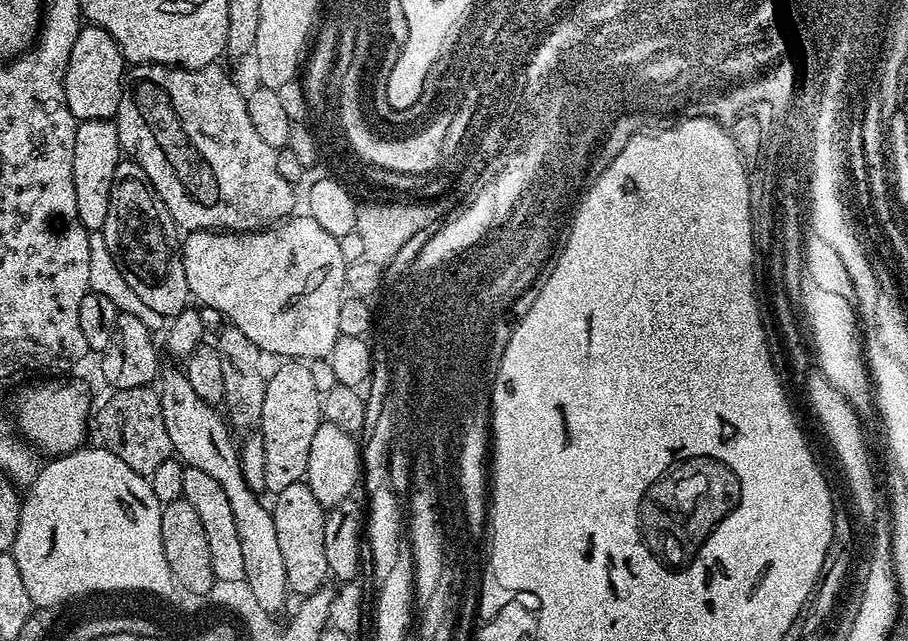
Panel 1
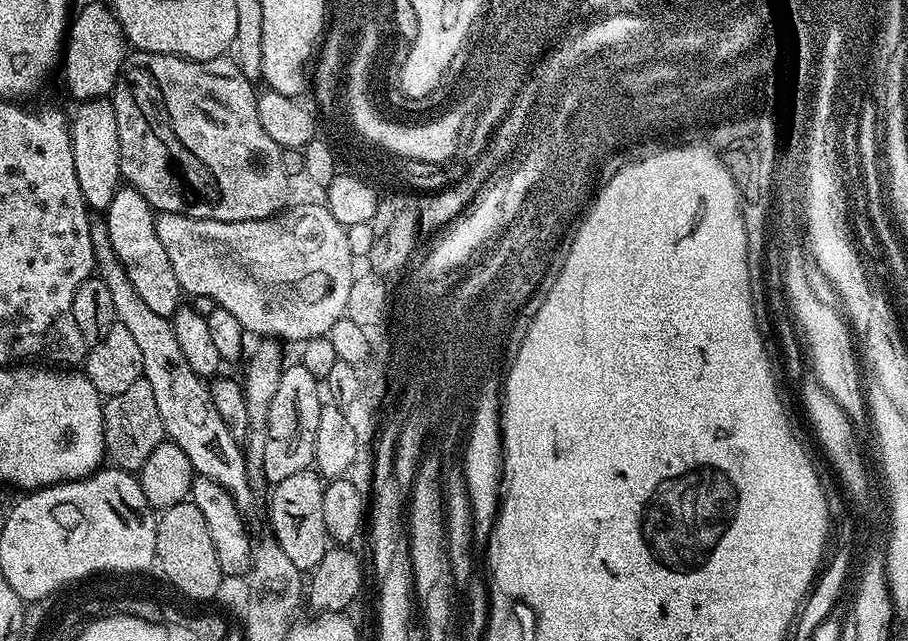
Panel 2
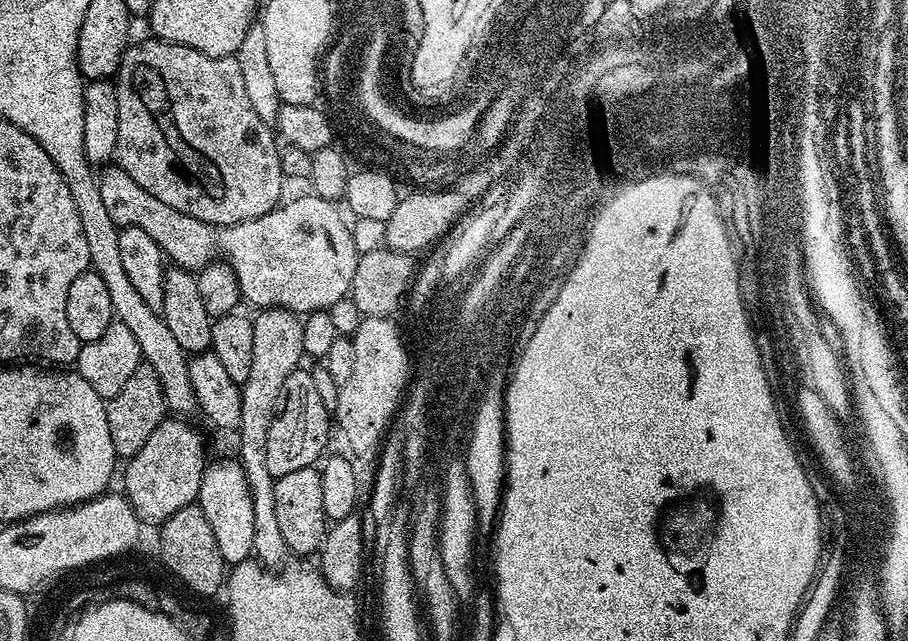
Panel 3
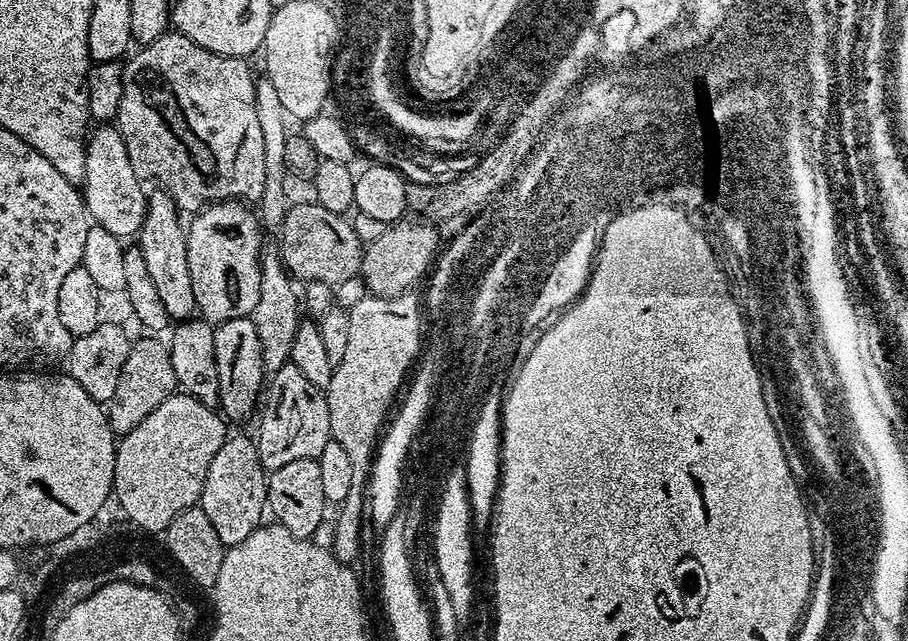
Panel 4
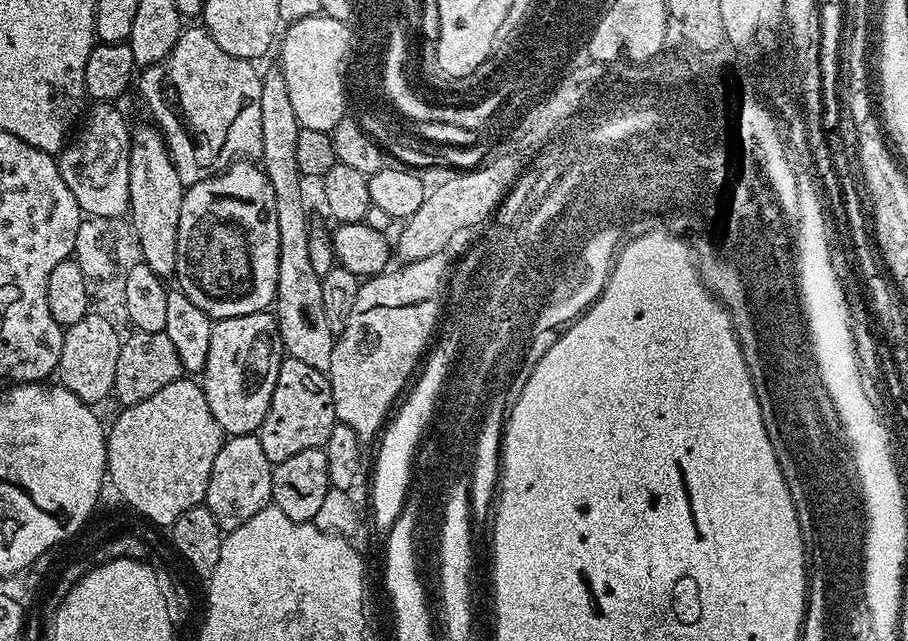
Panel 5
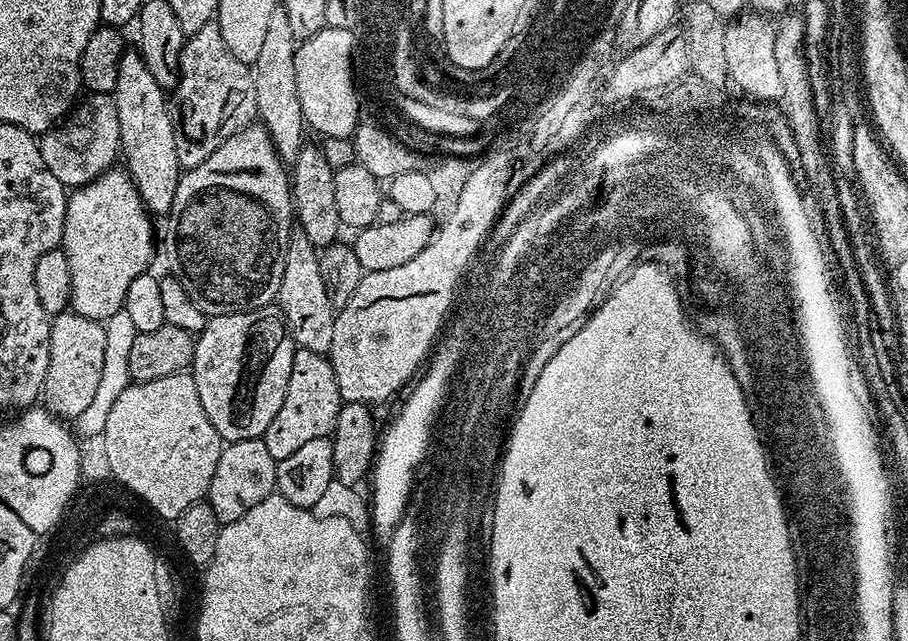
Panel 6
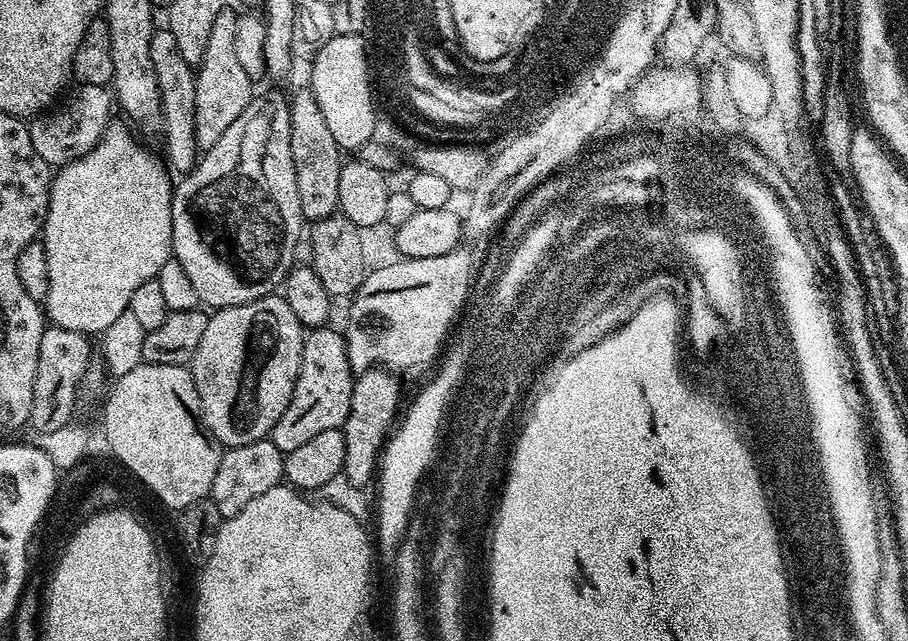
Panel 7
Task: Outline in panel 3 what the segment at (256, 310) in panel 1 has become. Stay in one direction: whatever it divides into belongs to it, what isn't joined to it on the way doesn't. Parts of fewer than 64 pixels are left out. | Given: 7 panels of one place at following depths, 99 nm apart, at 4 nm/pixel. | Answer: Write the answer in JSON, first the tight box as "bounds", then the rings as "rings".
{"bounds":[98,166,358,314],"rings":[[[118,166],[105,167],[103,172],[98,180],[102,203],[116,225],[146,230],[178,268],[204,269],[221,252],[236,275],[241,297],[248,299],[254,309],[286,308],[297,314],[323,312],[349,295],[358,253],[349,221],[340,217],[333,201],[307,194],[297,200],[285,199],[274,210],[262,214],[262,218],[217,226],[158,202],[154,194],[146,194]]]}

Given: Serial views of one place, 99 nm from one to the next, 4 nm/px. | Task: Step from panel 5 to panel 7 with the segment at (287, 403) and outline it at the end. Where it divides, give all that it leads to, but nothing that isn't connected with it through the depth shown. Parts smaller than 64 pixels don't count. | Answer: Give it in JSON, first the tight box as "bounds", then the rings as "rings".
{"bounds":[270,327,354,453],"rings":[[[330,327],[305,331],[302,366],[298,370],[298,382],[294,386],[290,406],[282,410],[282,418],[278,418],[270,433],[274,446],[278,446],[282,453],[298,450],[302,442],[315,438],[325,430],[343,429],[350,414],[354,371],[348,362],[345,337]]]}

